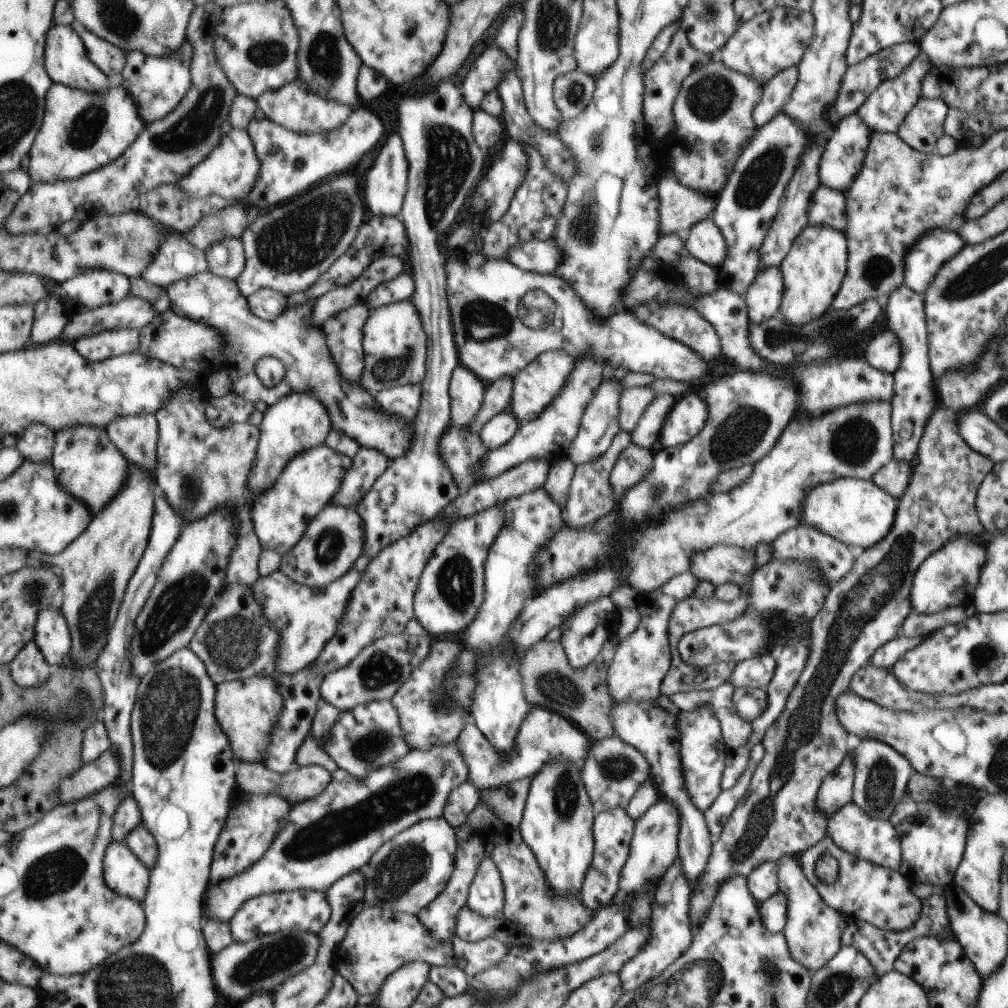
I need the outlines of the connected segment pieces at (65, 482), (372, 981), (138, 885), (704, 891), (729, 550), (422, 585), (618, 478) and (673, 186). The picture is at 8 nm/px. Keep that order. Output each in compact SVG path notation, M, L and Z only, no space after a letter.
M88 425L57 431L51 462L59 476L59 484L73 494L73 498L85 502L93 514L103 510L121 492L131 466L126 456L110 440L105 427Z
M366 904L363 912L353 920L348 936L344 939L344 946L339 950L343 962L337 970L354 986L358 995L378 994L383 982L407 962L421 960L429 967L457 966L462 968L467 978L471 978L491 968L493 964L499 964L508 949L503 942L492 937L475 943L465 942L457 936L451 938L451 942L429 938L429 932L421 926L415 915Z
M113 840L109 844L105 854L104 874L111 890L143 903L151 882L151 869L125 843Z
M991 348L991 354L987 354L987 358L979 362L979 370L975 370L975 374L953 370L951 374L947 374L947 378L941 378L937 382L939 406L933 410L919 440L917 453L912 461L910 485L907 486L906 493L898 499L894 526L882 541L863 550L863 553L857 556L850 573L828 588L823 606L809 623L809 654L805 660L806 666L803 666L798 682L795 682L794 689L790 691L789 700L781 716L763 734L760 741L762 748L765 748L767 762L759 766L759 774L755 774L755 782L751 782L745 802L739 804L739 810L735 810L735 814L731 814L731 822L727 822L718 837L712 839L713 848L710 850L706 870L690 896L689 916L693 933L706 917L706 912L709 911L709 906L717 894L717 888L723 880L738 875L746 878L751 870L763 862L776 862L782 857L792 855L797 857L826 836L827 819L815 808L815 794L822 785L823 778L833 773L847 755L845 740L848 732L843 730L838 718L835 718L835 698L838 698L843 690L849 689L851 676L861 666L869 663L875 650L899 635L903 622L911 611L910 581L915 570L918 570L932 553L942 549L949 540L953 540L953 536L979 536L983 540L981 544L990 537L979 522L977 496L987 472L990 473L994 463L990 459L987 460L983 454L973 452L961 440L961 436L957 434L957 418L961 410L971 410L975 404L979 404L983 396L988 394L1001 378L1003 372L995 362L995 348Z
M711 546L697 554L697 558L691 558L691 566L695 564L695 570L691 568L691 576L697 576L698 580L711 582L713 587L726 583L743 586L749 578L749 574L755 568L754 548L745 550L735 546Z
M497 505L467 518L457 518L435 546L434 554L431 554L430 561L419 578L413 600L413 620L417 620L431 638L463 632L474 621L485 593L483 566L489 546L495 541L504 522L505 516Z
M630 443L627 448L621 450L621 454L617 456L615 465L608 475L608 484L611 486L611 494L615 502L621 500L623 490L643 480L643 476L649 472L651 460L650 450L640 448L635 444Z
M671 168L659 180L659 198L663 198L659 204L659 210L663 210L663 220L658 218L659 224L663 222L663 234L679 230L683 234L689 226L710 216L715 208L712 196L681 186Z

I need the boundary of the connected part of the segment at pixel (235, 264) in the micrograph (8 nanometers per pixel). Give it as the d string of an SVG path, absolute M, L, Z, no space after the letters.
M223 238L205 251L205 254L209 272L217 276L237 281L245 271L245 248L239 238Z

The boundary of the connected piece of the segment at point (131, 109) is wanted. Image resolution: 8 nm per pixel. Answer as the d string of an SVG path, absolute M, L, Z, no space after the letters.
M118 81L103 92L89 92L89 90L55 83L46 97L46 114L42 130L30 151L28 173L34 182L57 182L57 180L82 178L122 157L138 141L147 124L147 120L139 112L138 103L129 94L129 90Z

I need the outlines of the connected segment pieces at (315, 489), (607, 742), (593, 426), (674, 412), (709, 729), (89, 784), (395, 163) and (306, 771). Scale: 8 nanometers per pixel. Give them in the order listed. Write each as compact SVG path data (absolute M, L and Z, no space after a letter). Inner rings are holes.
M319 446L297 454L281 472L279 480L267 494L259 496L253 508L255 534L264 549L271 549L281 556L294 550L303 539L307 526L315 521L315 516L332 501L342 489L347 472L354 466L353 459L329 446ZM299 456L299 458L297 458Z
M617 735L595 741L587 752L587 758L579 765L582 783L585 787L587 798L590 798L593 814L615 809L625 809L627 802L631 801L641 782L650 780L650 766L639 751L633 746L625 744Z
M611 378L611 380L603 380L594 393L590 405L586 407L585 413L582 415L581 428L579 428L578 434L569 444L569 448L564 450L564 458L568 459L573 466L585 464L585 462L591 462L591 460L601 457L620 432L618 401L621 390L624 390L621 388L621 384Z
M697 394L676 398L674 406L661 424L657 440L663 448L685 445L707 421L707 406Z
M701 705L690 712L679 711L675 726L679 728L679 762L681 762L683 784L693 806L703 812L710 809L715 798L721 793L719 782L725 769L723 753L726 749L721 724L715 718L713 710Z
M107 750L91 764L83 764L71 778L65 778L59 786L57 798L59 806L73 804L83 798L91 798L93 794L115 785L121 776L121 758L117 750Z
M398 134L383 140L379 146L381 154L373 162L375 166L365 174L361 190L371 214L396 217L407 188L407 160Z
M241 760L237 778L239 778L239 787L248 794L253 796L259 794L279 794L281 798L285 796L289 800L289 804L291 804L291 809L299 802L305 802L309 798L315 798L315 796L323 794L327 786L331 785L331 780L333 780L332 773L327 772L323 766L317 764L296 766L287 774L279 774L268 770L263 763L247 762L247 760Z

